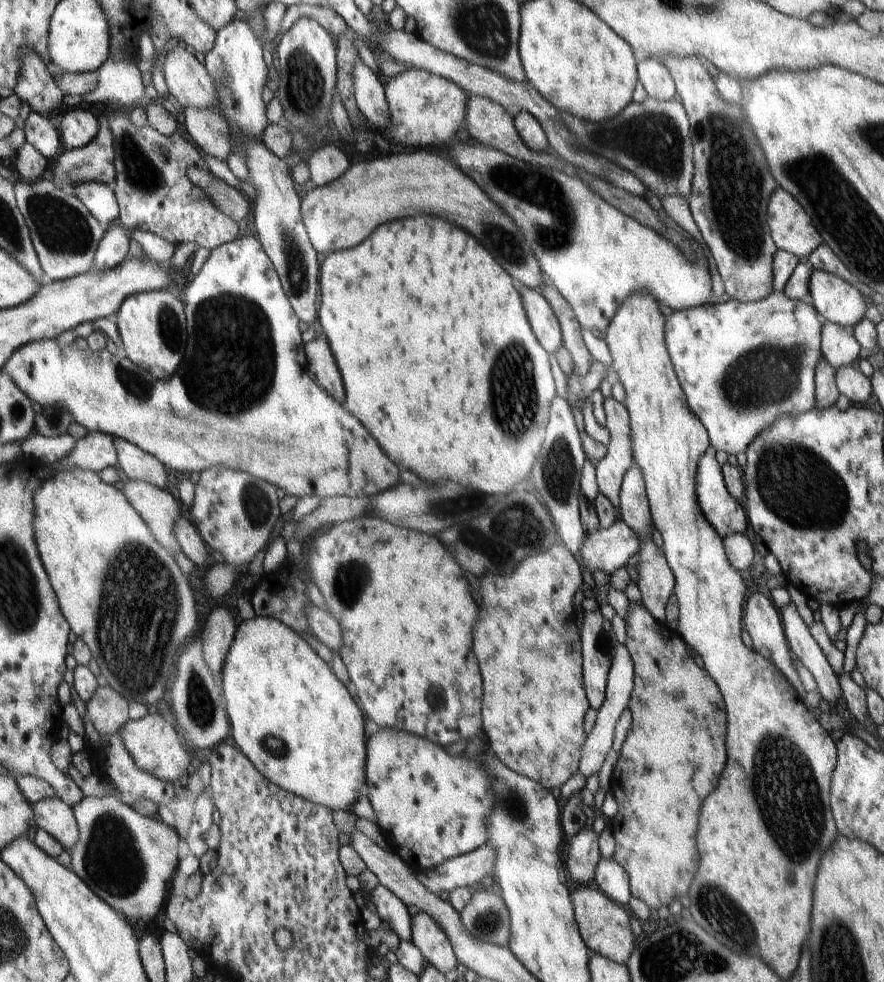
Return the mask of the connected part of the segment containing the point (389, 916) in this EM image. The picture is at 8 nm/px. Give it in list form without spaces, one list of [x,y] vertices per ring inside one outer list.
[[[380,884],[366,896],[376,906],[378,916],[398,934],[401,941],[412,940],[411,917],[408,915],[408,908],[402,900],[396,898],[388,888],[384,888]]]

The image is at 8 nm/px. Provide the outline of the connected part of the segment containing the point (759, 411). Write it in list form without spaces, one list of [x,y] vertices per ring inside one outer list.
[[[774,291],[768,298],[760,300],[760,302],[743,303],[734,299],[723,301],[714,299],[704,306],[690,308],[688,310],[674,311],[670,316],[666,317],[666,326],[664,326],[664,336],[666,338],[666,348],[676,372],[676,378],[684,390],[684,396],[688,400],[690,410],[701,420],[704,428],[707,430],[711,447],[717,451],[728,454],[740,454],[746,452],[746,448],[764,428],[768,428],[778,416],[799,415],[808,410],[812,410],[816,406],[816,384],[815,370],[816,365],[823,357],[821,353],[821,332],[825,318],[816,312],[810,299],[790,300],[783,291]]]

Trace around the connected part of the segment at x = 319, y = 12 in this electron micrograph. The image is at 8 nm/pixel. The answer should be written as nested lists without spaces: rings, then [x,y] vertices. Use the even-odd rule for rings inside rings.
[[[297,4],[287,8],[278,37],[289,28],[292,28],[294,23],[298,22],[300,18],[316,20],[333,38],[342,36],[346,32],[346,21],[334,10],[318,5]]]

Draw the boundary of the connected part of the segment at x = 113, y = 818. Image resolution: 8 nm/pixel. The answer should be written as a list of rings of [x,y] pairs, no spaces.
[[[114,796],[84,797],[73,808],[73,813],[80,832],[80,838],[69,850],[72,870],[106,904],[128,918],[152,918],[162,908],[168,898],[170,882],[178,869],[178,843],[180,837],[174,828],[154,817],[140,816],[127,804]]]

